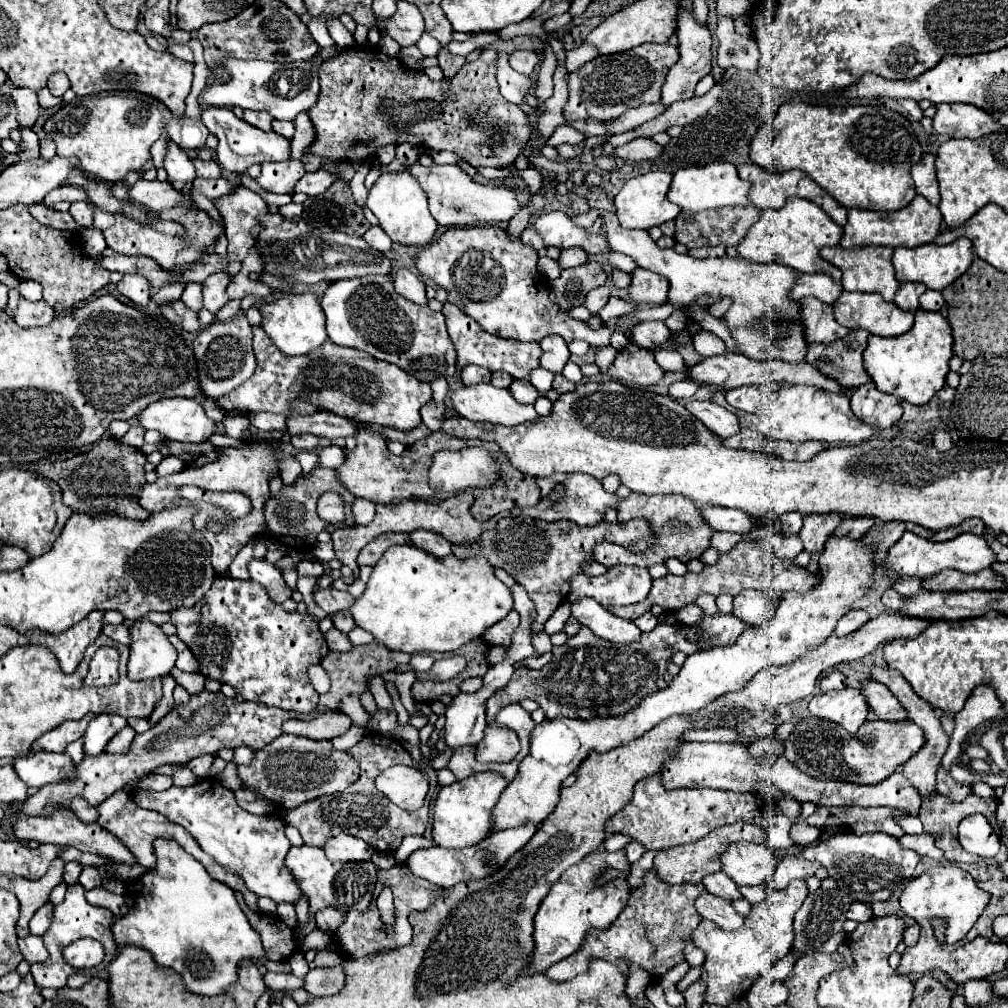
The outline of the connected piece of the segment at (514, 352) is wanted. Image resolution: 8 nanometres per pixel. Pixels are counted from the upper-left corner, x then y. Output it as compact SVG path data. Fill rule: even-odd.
M449 301L443 305L443 315L447 319L449 337L457 351L457 367L459 369L463 369L467 365L481 365L481 367L487 367L489 371L505 371L513 379L527 381L531 371L535 367L539 367L539 357L541 357L539 343L523 343L523 341L515 341L515 339L495 337L495 335L487 333L475 319L471 319L467 313L463 313L459 307L455 307Z

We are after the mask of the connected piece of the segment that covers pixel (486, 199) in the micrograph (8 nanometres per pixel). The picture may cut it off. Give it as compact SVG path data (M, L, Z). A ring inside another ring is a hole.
M415 163L409 173L417 177L421 187L429 197L429 211L443 227L471 227L471 225L493 225L493 223L507 223L519 211L521 205L515 199L515 193L507 187L497 185L481 185L475 183L465 171L457 165L433 165L423 167Z

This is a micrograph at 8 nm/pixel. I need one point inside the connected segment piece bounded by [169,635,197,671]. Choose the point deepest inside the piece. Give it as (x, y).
(185, 662)

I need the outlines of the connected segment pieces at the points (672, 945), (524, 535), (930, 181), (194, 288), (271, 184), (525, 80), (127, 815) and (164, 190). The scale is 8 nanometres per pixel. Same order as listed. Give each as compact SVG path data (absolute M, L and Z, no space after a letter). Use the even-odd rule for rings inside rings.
M649 871L643 881L645 881L643 887L631 893L627 907L615 919L613 927L607 929L607 933L601 935L595 933L595 937L591 937L591 941L587 941L587 945L583 945L583 949L575 953L575 957L567 957L545 971L545 975L551 981L557 983L571 981L573 977L587 973L589 963L593 959L605 959L613 963L625 975L625 979L629 979L631 975L629 963L635 963L645 971L649 971L651 981L655 981L659 979L659 973L663 977L671 967L679 965L685 959L685 945L693 943L693 931L701 921L701 915L695 909L695 901L699 895L707 891L705 885L703 883L663 885L663 881L659 881L653 871Z
M503 517L497 527L483 533L479 545L453 545L453 555L459 559L485 557L493 567L503 567L519 585L523 585L535 603L535 619L531 623L531 635L543 631L545 621L563 603L571 591L571 579L583 573L581 565L593 559L593 547L601 541L613 541L631 551L639 553L643 549L643 533L651 533L645 519L633 519L629 523L599 523L595 527L581 527L571 521L539 521L531 517ZM607 527L607 535L605 535Z
M925 153L919 163L913 165L911 177L915 181L917 193L923 195L931 205L939 205L939 187L937 187L937 177L935 177L935 155Z
M189 282L185 285L181 300L193 311L198 312L203 308L201 283Z
M279 161L279 163L263 163L263 171L257 177L257 183L263 191L271 193L291 193L299 177L303 177L303 163L299 161Z
M499 53L499 65L497 65L497 81L499 81L499 89L501 95L515 103L515 105L523 105L527 99L527 95L533 89L533 81L529 75L523 73L515 73L507 61L507 53Z
M117 791L117 793L113 793L107 801L103 801L103 803L97 807L97 811L99 811L99 819L97 819L97 823L99 823L103 829L107 829L107 831L111 831L113 835L117 835L117 837L127 845L127 849L137 857L137 861L139 861L145 869L153 871L155 865L157 865L157 855L155 855L155 847L153 847L153 843L155 843L157 839L177 841L177 843L179 843L189 855L193 855L197 861L203 863L203 867L207 869L207 873L209 873L213 879L217 879L217 881L221 881L221 883L229 885L231 889L243 891L243 897L245 897L247 907L253 909L253 911L259 911L257 895L251 893L245 885L241 885L241 883L243 883L241 877L237 877L237 875L225 871L219 863L215 863L215 859L211 859L211 855L207 855L207 853L197 845L197 841L195 841L195 839L193 839L183 827L171 823L167 817L163 817L163 815L155 813L155 811L147 811L147 809L137 807L135 801L131 801L131 795L129 795L129 793L125 793L125 791Z
M139 179L135 185L129 187L129 197L155 211L185 201L185 197L179 191L175 191L169 181L161 183L161 181L145 181L145 179Z

